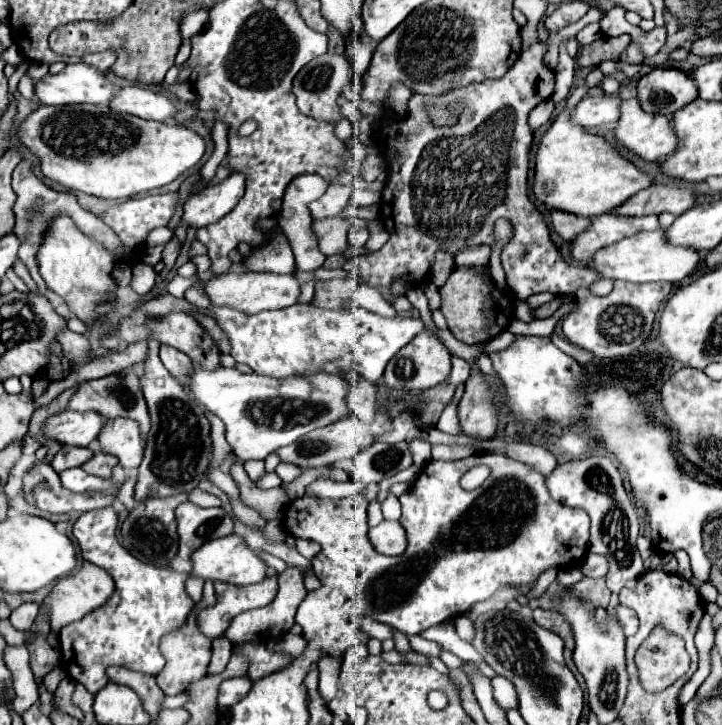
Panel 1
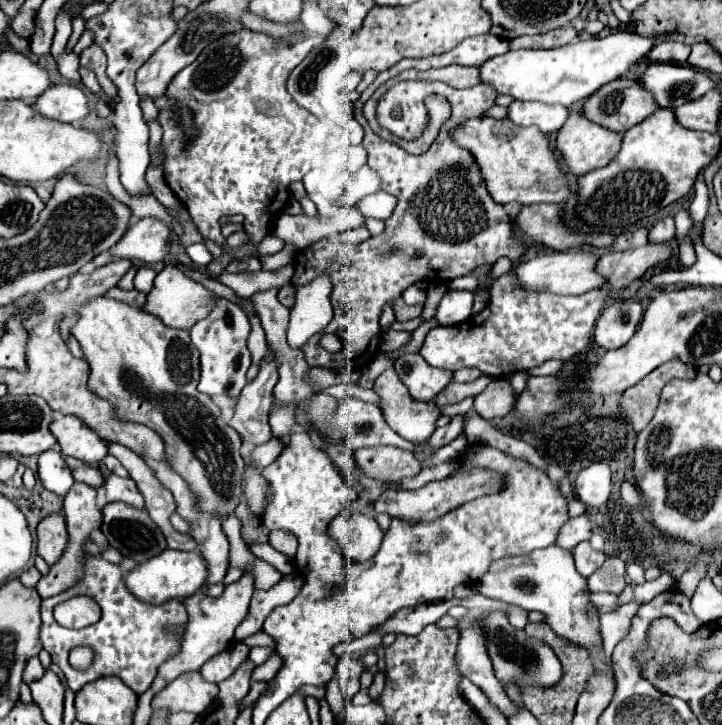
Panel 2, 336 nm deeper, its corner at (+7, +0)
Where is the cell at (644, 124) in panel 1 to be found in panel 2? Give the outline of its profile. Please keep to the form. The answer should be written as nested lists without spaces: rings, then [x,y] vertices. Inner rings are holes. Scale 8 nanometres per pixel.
[[[570,113],[570,117],[566,119],[566,123],[562,125],[556,137],[556,151],[562,155],[568,171],[574,175],[586,175],[594,169],[608,165],[616,157],[620,145],[622,145],[620,133],[614,133],[610,129],[598,127],[596,123],[590,123],[582,113]]]

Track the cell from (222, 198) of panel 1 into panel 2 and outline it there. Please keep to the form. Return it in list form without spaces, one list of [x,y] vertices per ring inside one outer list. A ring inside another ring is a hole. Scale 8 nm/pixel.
[[[140,219],[128,227],[124,237],[110,249],[112,259],[158,263],[170,253],[170,231],[158,219]]]

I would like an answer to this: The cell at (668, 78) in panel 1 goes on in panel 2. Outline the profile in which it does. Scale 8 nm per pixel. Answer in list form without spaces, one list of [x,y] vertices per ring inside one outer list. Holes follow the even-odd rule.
[[[614,79],[612,83],[602,85],[598,91],[594,91],[594,95],[590,95],[586,99],[584,117],[590,119],[592,123],[598,123],[598,125],[610,129],[610,131],[624,133],[630,127],[644,121],[654,109],[656,109],[654,97],[638,81],[634,81],[634,79]]]

